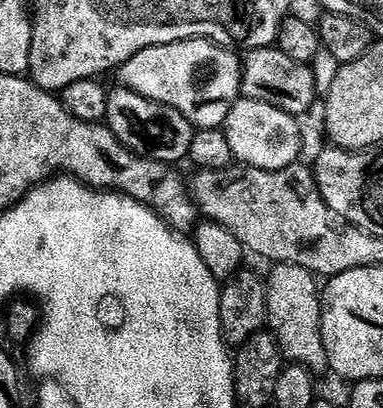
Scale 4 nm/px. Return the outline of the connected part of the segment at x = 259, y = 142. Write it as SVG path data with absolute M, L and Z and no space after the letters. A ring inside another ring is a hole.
M240 98L232 103L225 125L231 155L240 165L266 172L288 168L300 159L299 124L296 117L277 110L277 106Z

